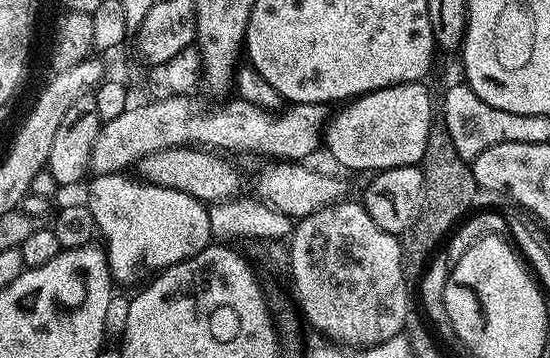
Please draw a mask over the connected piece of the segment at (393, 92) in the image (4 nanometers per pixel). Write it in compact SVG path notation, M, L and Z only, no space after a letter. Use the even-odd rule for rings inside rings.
M408 81L402 85L389 85L386 89L374 89L371 93L363 93L360 97L354 97L337 113L337 118L330 120L323 129L323 145L329 148L329 153L345 169L369 169L368 171L380 171L391 167L407 167L408 165L421 165L427 151L427 135L433 130L433 101L429 98L429 89L421 81Z

